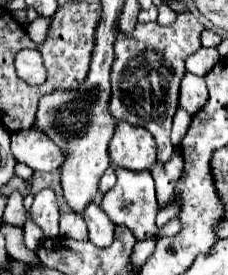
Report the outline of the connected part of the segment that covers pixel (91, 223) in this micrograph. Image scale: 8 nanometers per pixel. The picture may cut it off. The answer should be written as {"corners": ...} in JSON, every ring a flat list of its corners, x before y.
{"corners":[[90,204,86,208,86,214,84,214,84,220,88,224,88,232,90,232,90,242,100,246,100,248,106,248,112,244,114,240,114,222,110,222,110,218,106,216,106,212,98,210,98,204]]}

